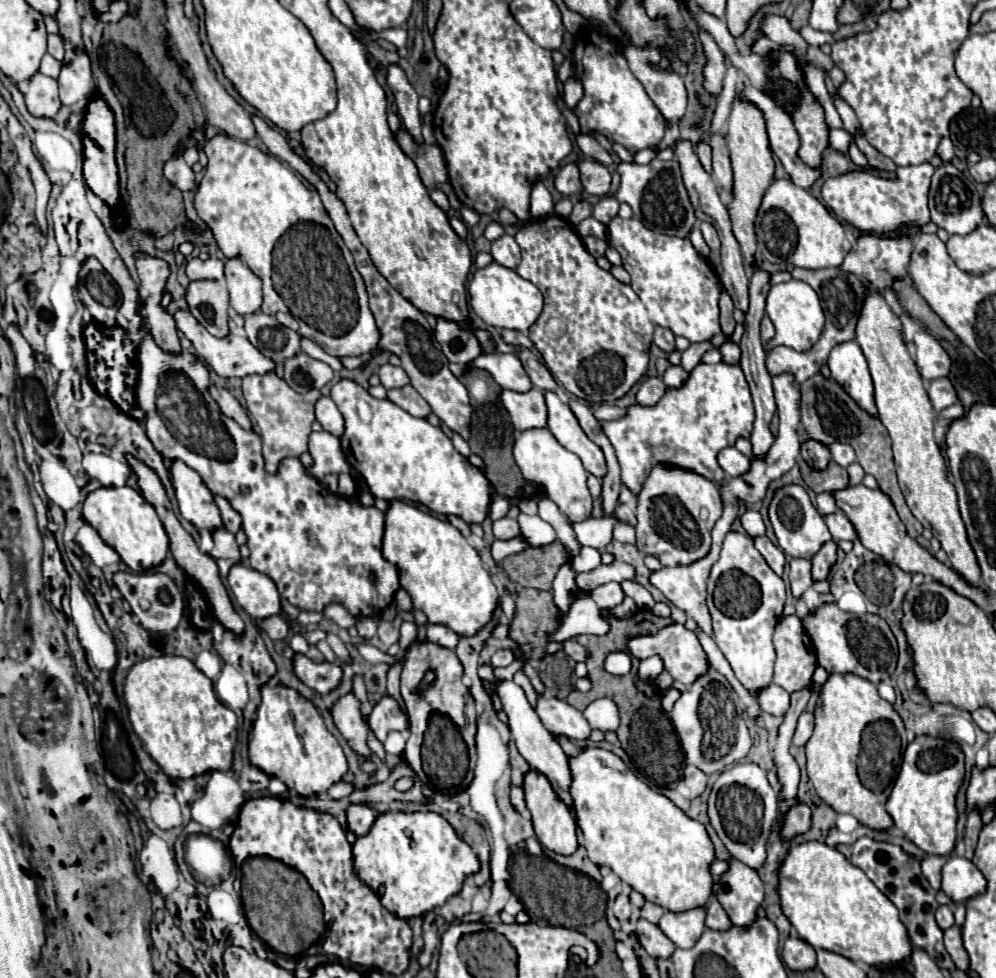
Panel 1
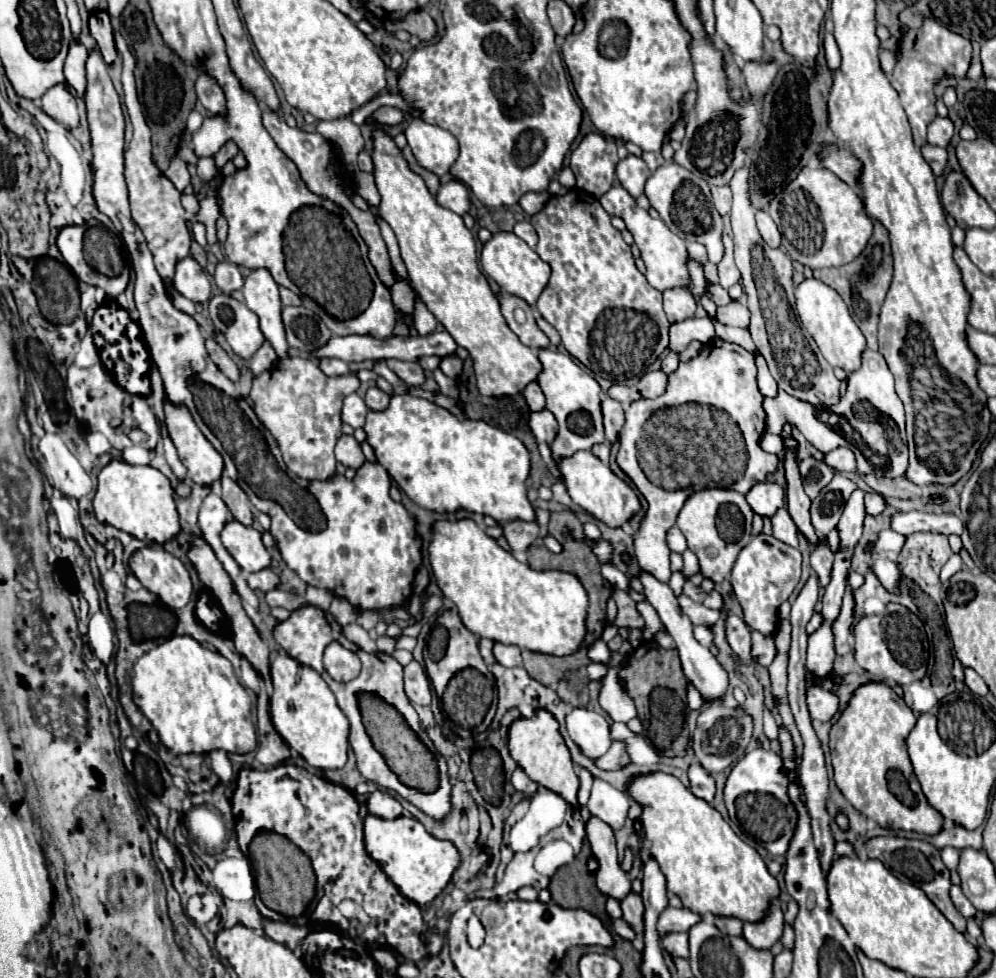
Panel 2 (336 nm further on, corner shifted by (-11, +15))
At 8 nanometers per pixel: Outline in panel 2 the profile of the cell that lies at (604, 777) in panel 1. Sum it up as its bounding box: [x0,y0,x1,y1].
[627,771,779,921]

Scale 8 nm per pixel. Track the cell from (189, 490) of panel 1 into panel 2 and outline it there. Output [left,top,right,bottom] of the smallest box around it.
[165,401,223,487]

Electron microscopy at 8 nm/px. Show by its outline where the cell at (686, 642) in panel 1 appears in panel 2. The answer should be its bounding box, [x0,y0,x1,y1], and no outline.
[751,631,775,667]

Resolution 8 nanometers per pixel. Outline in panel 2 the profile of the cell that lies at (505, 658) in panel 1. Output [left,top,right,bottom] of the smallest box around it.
[493,643,521,667]

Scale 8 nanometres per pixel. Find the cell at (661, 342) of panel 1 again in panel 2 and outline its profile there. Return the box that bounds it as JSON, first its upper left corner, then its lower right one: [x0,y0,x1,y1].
[663,289,697,323]

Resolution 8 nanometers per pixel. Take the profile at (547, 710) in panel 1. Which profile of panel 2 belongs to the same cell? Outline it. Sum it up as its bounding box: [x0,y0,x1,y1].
[565,707,611,759]

